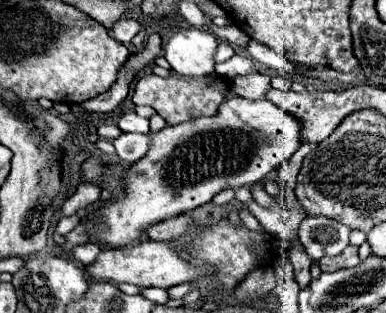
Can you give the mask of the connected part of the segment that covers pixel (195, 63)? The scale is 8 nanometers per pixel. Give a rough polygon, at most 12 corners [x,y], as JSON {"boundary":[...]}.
{"boundary":[[204,29],[174,33],[164,57],[172,71],[214,71],[216,37]]}

